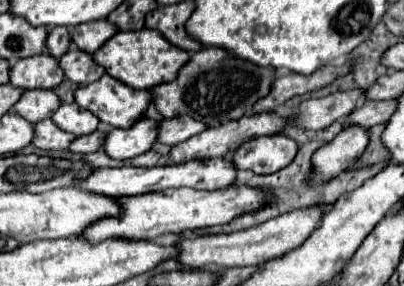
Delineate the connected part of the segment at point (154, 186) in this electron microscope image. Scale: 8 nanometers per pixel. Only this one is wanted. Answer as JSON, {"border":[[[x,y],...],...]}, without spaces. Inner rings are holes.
{"border":[[[211,158],[207,162],[201,160],[191,160],[185,164],[171,164],[163,168],[137,168],[137,166],[123,166],[123,168],[99,168],[85,180],[85,184],[77,184],[83,190],[105,194],[105,196],[115,196],[115,198],[127,198],[127,196],[137,196],[137,194],[147,194],[147,192],[159,192],[167,188],[197,188],[197,190],[219,190],[235,182],[235,168],[227,158]]]}

